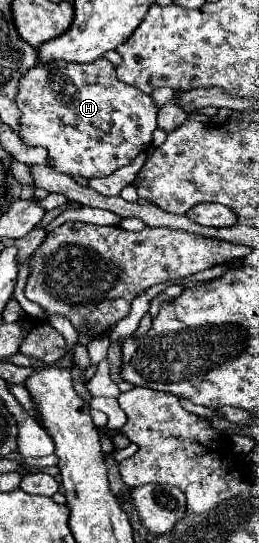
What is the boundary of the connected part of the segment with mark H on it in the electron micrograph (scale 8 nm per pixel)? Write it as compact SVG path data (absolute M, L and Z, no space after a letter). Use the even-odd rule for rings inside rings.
M104 57L96 59L96 63L38 63L30 67L18 83L16 105L22 111L22 143L28 147L44 147L48 151L48 163L54 171L84 179L108 177L116 169L130 165L150 147L158 115L156 101L140 89L120 83L120 79L116 79L116 67Z

